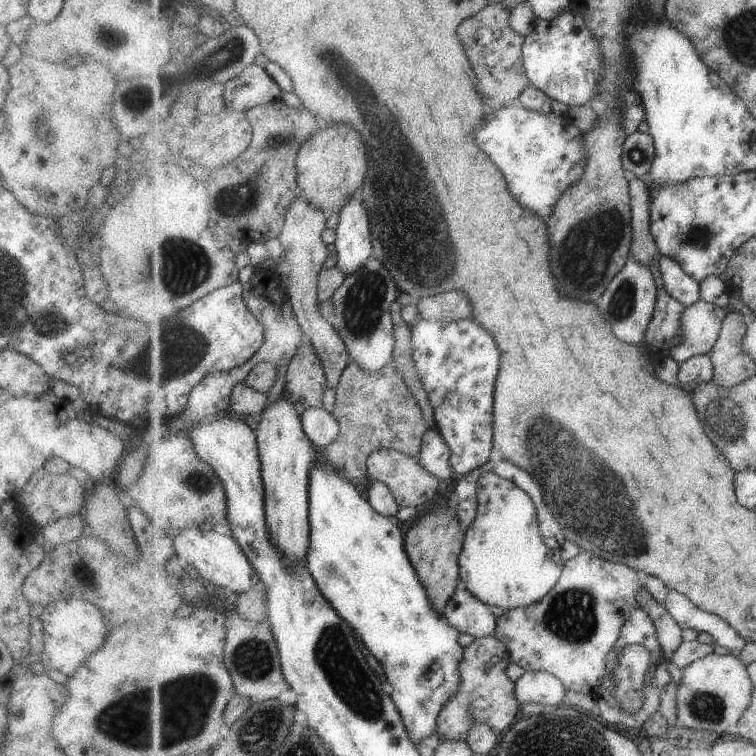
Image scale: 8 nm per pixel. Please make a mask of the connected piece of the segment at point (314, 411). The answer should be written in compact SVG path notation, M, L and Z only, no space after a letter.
M310 407L303 409L303 429L307 436L311 438L311 443L321 449L330 446L340 434L339 422L335 419L333 413L328 412L324 407L316 408Z

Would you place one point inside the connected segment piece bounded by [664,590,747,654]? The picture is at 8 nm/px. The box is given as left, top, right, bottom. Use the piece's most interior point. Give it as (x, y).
(688, 615)

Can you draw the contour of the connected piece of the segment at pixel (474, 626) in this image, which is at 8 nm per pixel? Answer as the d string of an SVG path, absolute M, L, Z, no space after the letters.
M460 587L451 598L444 617L461 633L469 634L475 639L496 636L498 630L498 618L493 614L491 606L484 604L464 587Z

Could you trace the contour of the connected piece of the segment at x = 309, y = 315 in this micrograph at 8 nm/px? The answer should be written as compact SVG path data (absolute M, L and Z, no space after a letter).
M304 197L294 200L286 213L286 224L283 226L279 242L284 249L285 259L277 265L277 274L283 277L288 287L288 296L295 308L298 322L302 326L302 332L309 336L326 370L328 386L337 389L341 376L350 366L350 353L345 342L337 333L337 330L330 324L329 320L324 320L320 314L317 301L317 284L319 284L319 274L324 270L323 264L327 260L329 250L323 244L322 235L327 224L325 212L320 207L313 205Z

